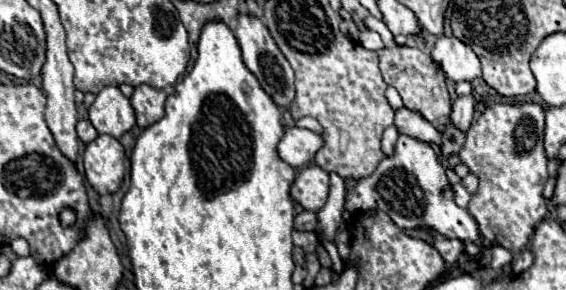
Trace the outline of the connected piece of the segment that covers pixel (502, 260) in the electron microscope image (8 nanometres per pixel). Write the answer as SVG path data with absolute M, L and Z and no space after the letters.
M499 245L492 247L492 260L488 266L479 266L481 268L503 269L512 262L512 253Z

